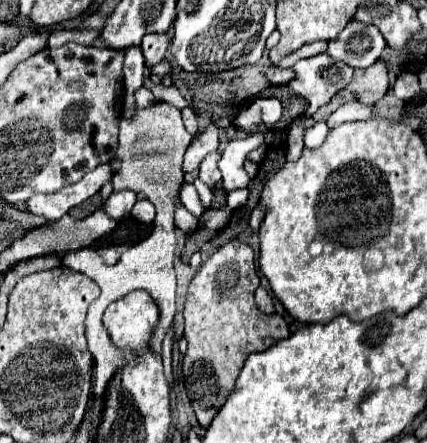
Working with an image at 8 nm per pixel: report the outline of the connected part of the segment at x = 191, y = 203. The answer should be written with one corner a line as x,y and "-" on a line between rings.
183,183
183,185
181,185
181,201
183,201
183,205
185,205
193,215
199,217
199,215
203,213
201,201
199,201
197,191
195,191
195,187
193,187
191,183

